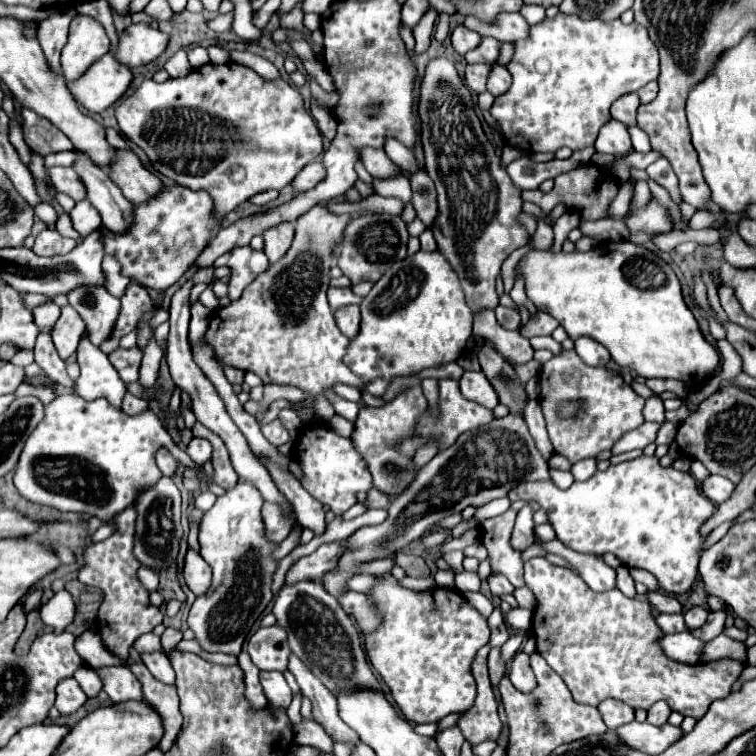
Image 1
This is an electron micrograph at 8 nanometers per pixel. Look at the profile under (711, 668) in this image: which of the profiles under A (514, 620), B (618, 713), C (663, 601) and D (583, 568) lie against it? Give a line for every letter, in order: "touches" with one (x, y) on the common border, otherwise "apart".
A: touches (532, 620)
B: touches (618, 700)
C: touches (650, 604)
D: touches (588, 585)

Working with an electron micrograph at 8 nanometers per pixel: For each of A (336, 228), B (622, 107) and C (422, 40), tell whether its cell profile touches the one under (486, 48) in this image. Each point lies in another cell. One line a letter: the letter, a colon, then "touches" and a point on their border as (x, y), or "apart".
A: apart
B: apart
C: apart

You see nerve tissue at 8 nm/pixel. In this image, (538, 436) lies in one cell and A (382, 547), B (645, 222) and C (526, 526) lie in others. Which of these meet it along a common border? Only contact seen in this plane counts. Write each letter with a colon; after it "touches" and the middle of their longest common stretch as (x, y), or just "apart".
A: touches (529, 432)
B: apart
C: apart

